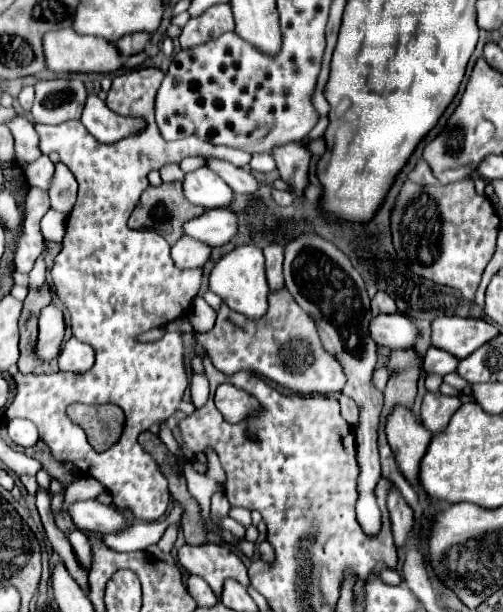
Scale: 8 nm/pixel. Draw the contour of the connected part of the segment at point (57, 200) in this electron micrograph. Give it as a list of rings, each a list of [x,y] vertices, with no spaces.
[[[58,163],[54,179],[52,179],[52,187],[50,187],[52,209],[68,215],[76,203],[76,191],[78,191],[76,177],[64,163]]]

